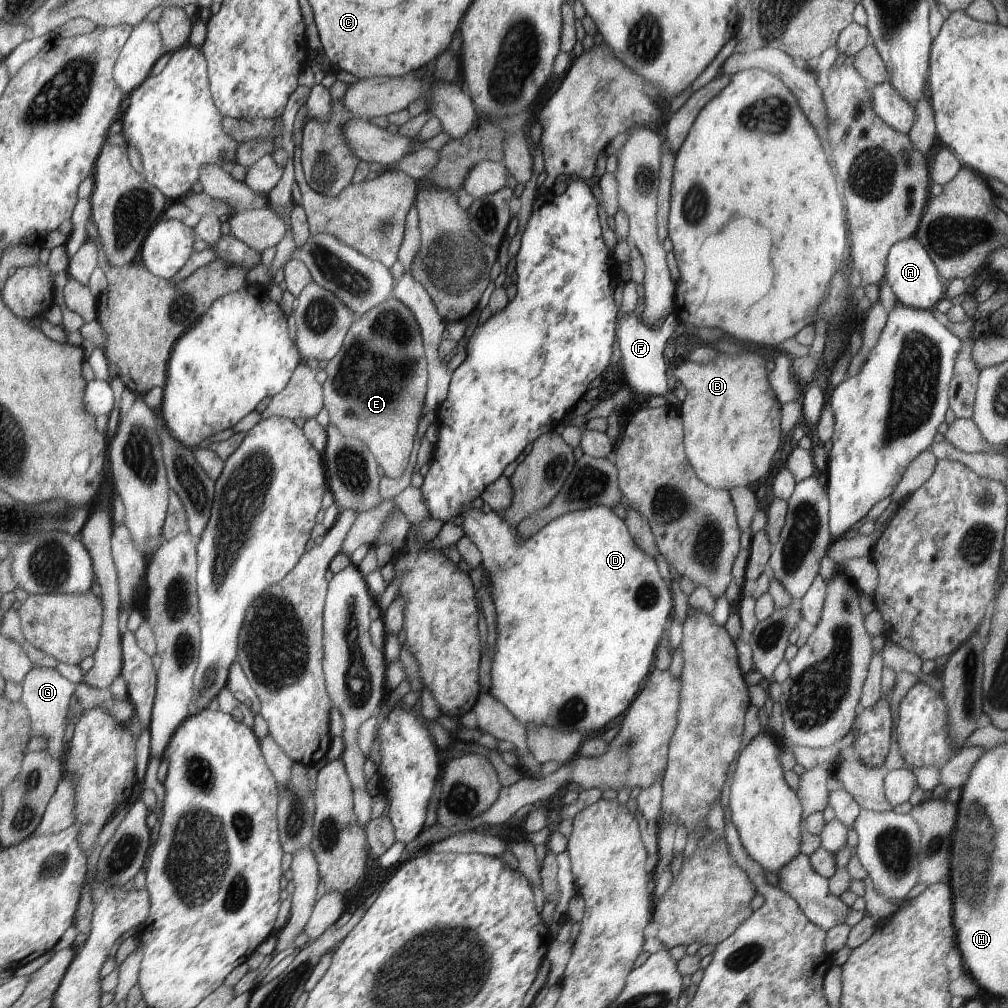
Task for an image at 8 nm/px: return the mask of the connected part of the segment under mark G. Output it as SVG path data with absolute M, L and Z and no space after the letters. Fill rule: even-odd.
M34 666L25 677L22 684L23 692L21 701L29 709L32 718L32 736L42 736L47 740L47 750L53 758L64 761L67 755L65 742L65 716L69 714L69 705L75 699L78 683L71 682L63 676L56 668Z

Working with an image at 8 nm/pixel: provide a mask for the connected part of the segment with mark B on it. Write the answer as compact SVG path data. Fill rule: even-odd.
M739 352L738 356L731 356L731 354L719 354L713 362L707 362L707 364L695 364L695 362L683 362L680 366L676 367L673 372L669 372L668 368L668 378L670 376L675 376L679 384L683 384L687 388L687 396L681 404L681 418L683 418L683 446L684 453L686 454L687 460L694 469L694 473L698 475L699 479L702 479L707 486L715 487L716 489L727 489L733 487L744 487L745 485L750 485L751 482L755 482L757 478L765 476L765 472L769 470L771 466L771 458L773 458L773 452L775 448L779 448L779 438L781 438L781 430L779 430L779 402L775 400L769 384L767 384L767 372L765 372L765 360L761 364L761 356L757 354L751 354L751 352Z

